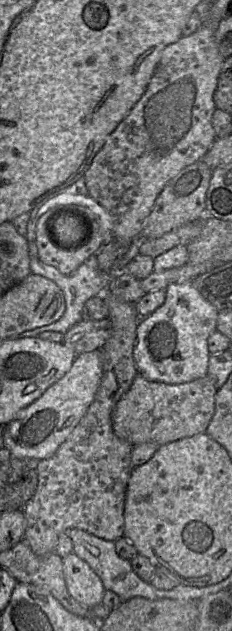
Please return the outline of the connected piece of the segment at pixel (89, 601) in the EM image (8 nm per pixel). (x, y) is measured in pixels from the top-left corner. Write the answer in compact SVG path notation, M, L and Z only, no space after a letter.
M74 552L62 558L62 562L64 578L70 595L88 608L102 603L106 589L90 565Z

